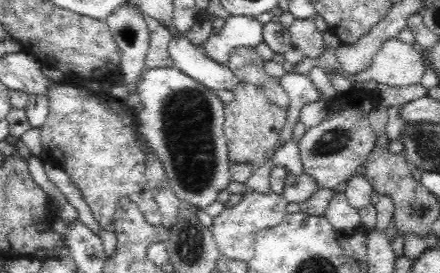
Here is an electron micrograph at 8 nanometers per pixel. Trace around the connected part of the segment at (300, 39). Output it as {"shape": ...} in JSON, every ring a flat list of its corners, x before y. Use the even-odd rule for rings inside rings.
{"shape":[[315,17,294,20,289,27,292,45,297,47,305,56,321,57,327,52,322,40,323,32,318,30]]}

